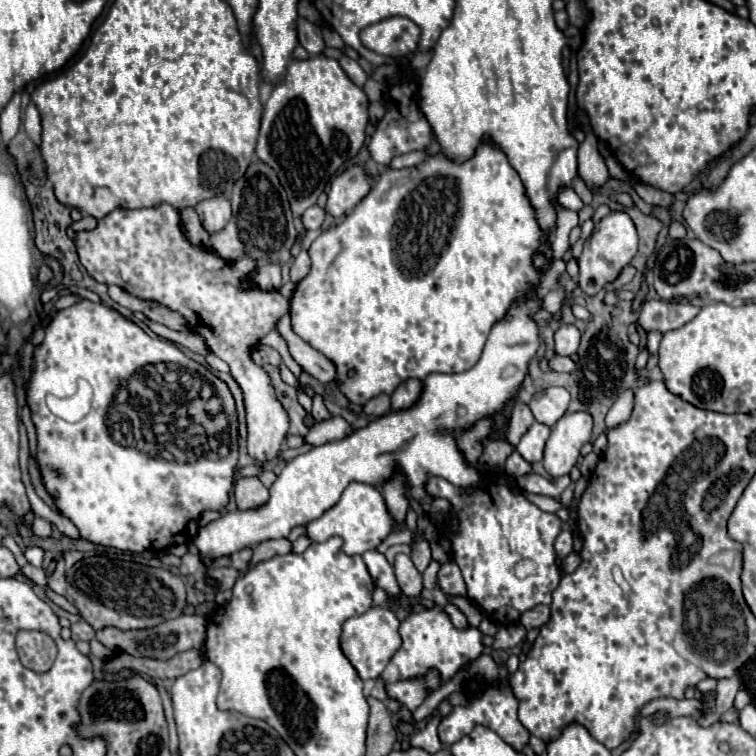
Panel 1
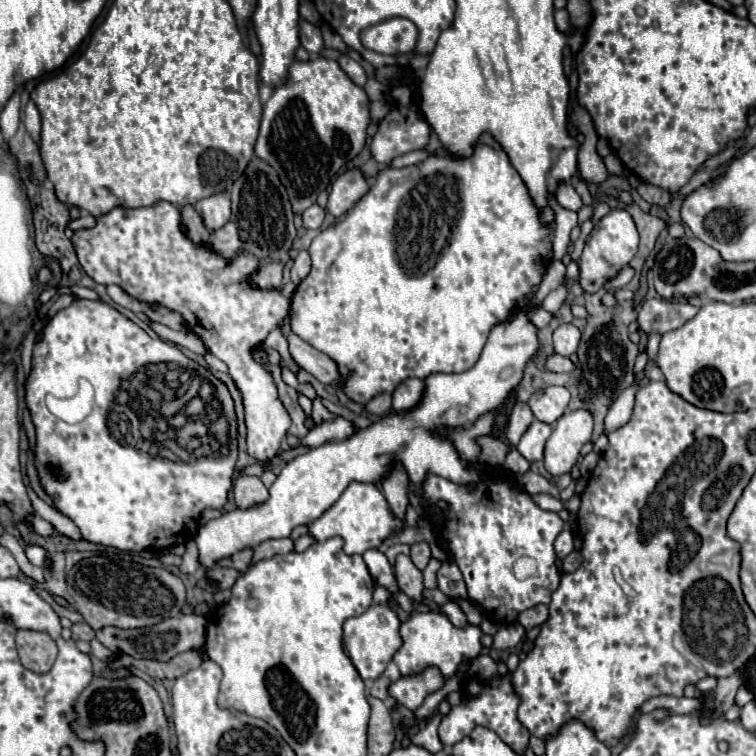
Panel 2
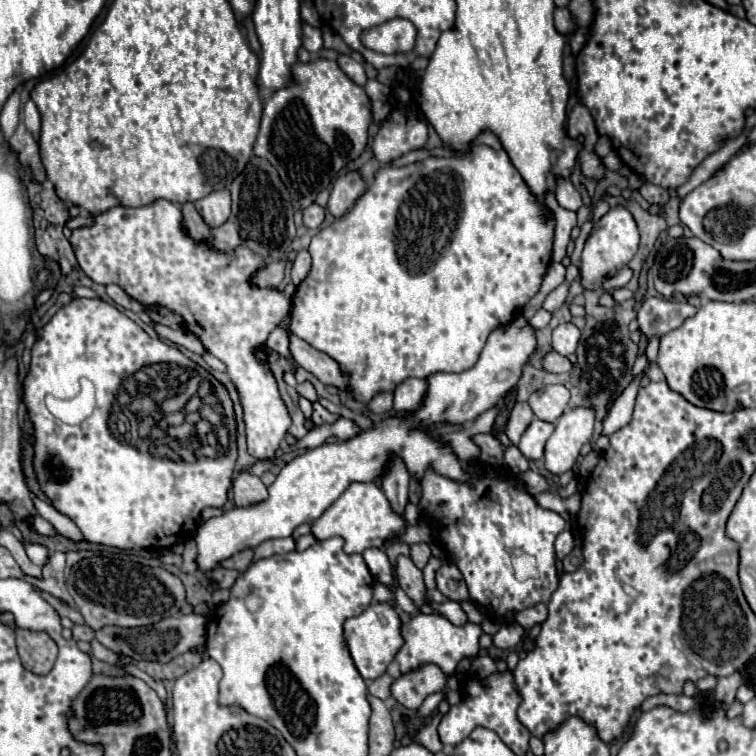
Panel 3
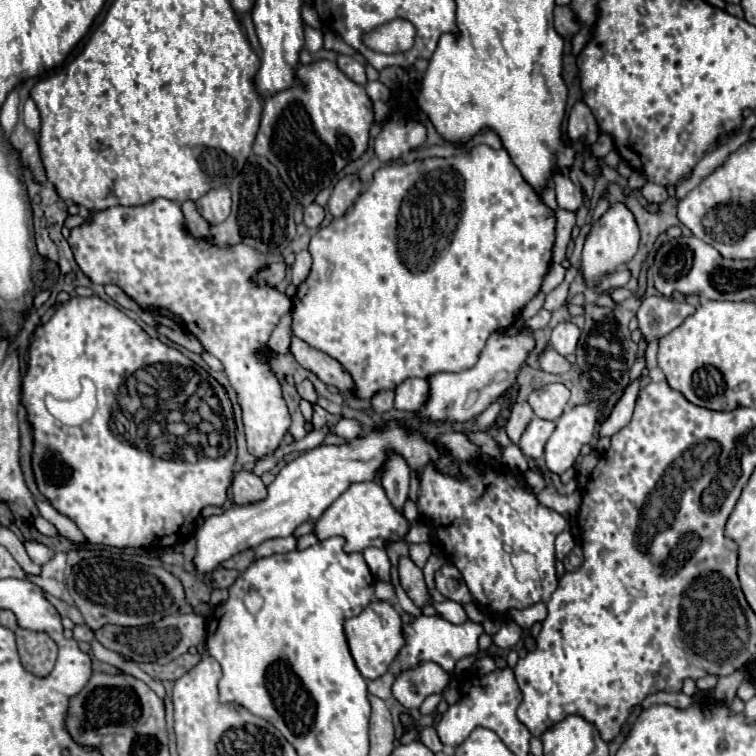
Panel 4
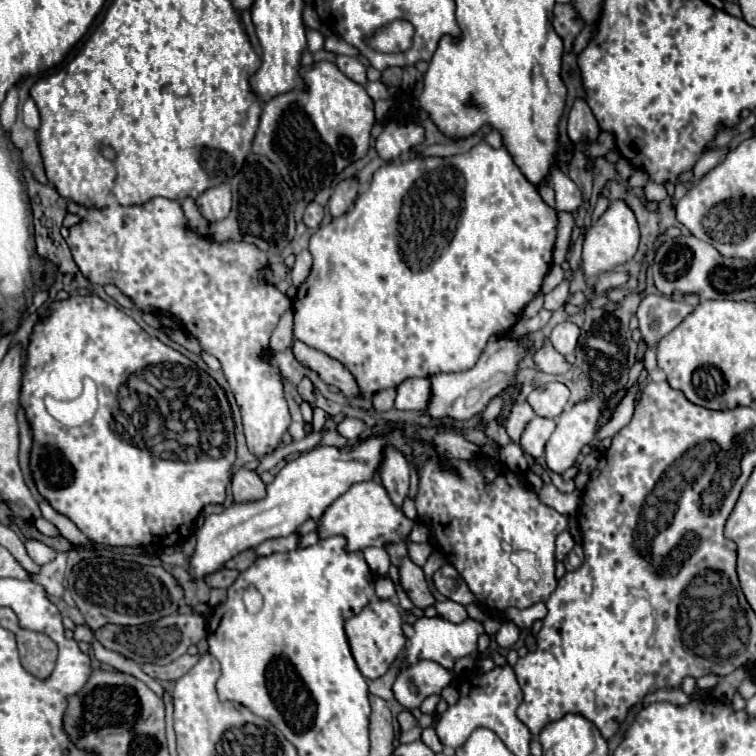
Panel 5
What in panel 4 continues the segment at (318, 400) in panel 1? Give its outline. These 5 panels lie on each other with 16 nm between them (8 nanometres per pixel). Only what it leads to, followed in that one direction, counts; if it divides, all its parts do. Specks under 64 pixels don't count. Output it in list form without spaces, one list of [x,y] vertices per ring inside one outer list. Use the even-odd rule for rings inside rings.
[[[313,405],[312,425],[313,429],[320,429],[326,423],[337,423],[342,420],[342,414],[333,415],[325,411],[319,405]]]

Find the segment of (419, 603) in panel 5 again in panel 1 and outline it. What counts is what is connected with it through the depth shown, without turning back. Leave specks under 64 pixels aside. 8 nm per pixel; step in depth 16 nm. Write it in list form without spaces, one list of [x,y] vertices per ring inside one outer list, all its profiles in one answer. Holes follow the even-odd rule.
[[[398,554],[396,562],[394,562],[394,572],[396,572],[396,580],[398,580],[400,590],[408,598],[420,598],[420,592],[422,592],[422,574],[416,570],[416,566],[410,560],[410,556]]]

